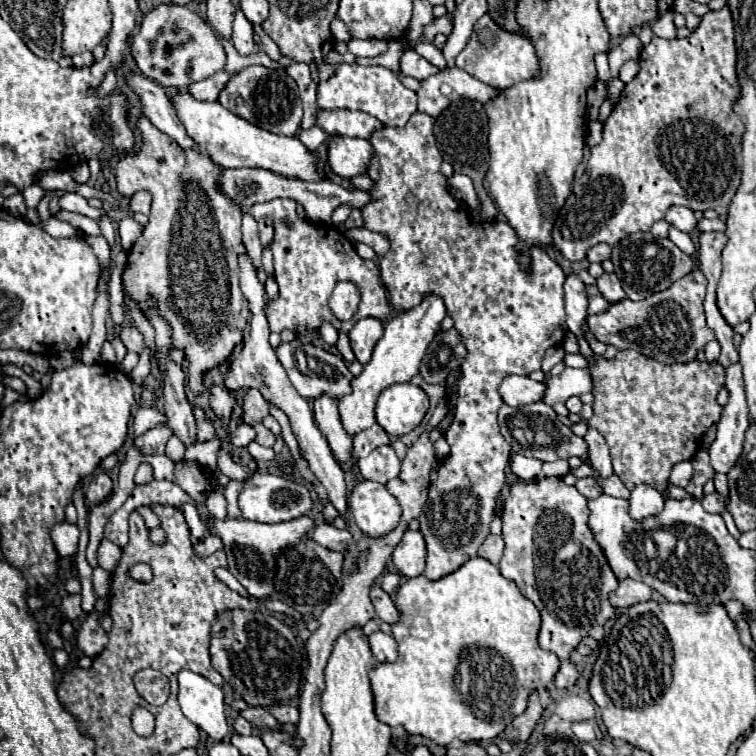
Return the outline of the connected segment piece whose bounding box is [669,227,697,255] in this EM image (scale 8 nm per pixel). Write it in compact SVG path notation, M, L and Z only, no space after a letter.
M671 227L671 229L669 229L669 239L671 239L683 253L687 253L687 255L695 255L695 253L697 253L697 247L695 247L691 235L685 235L685 233L677 231L675 227Z

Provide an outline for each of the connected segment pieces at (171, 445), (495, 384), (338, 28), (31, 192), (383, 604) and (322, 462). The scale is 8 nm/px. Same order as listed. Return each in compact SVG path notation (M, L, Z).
M173 435L173 437L169 437L169 441L167 441L165 455L167 455L171 461L179 463L179 461L181 461L181 449L185 449L185 445L183 445L183 443Z
M415 113L407 127L391 129L383 127L369 139L377 151L371 159L367 175L375 181L371 189L373 201L367 203L361 213L365 227L389 237L391 249L381 257L379 269L385 289L389 291L391 305L399 311L407 311L421 303L429 291L437 291L445 299L447 313L455 321L455 329L461 333L467 347L465 363L461 365L461 379L457 383L457 403L453 413L453 423L445 437L451 447L447 461L437 469L437 483L429 487L431 521L421 521L421 533L427 543L427 569L423 577L437 581L453 571L457 571L467 559L477 555L479 545L489 535L489 523L495 517L495 501L505 485L505 469L509 465L509 443L501 439L497 431L497 411L503 405L499 397L499 383L507 375L529 375L541 369L543 355L549 347L561 345L567 333L565 305L563 305L563 269L543 251L531 249L533 267L531 273L521 271L517 265L517 235L505 221L473 225L467 209L447 191L445 177L441 175L441 153L433 137L433 119L425 113Z
M333 19L331 25L329 25L329 29L331 29L331 33L333 33L333 37L335 37L337 41L349 41L349 31L345 31L343 25L345 25L345 23L341 23L339 19Z
M29 185L27 189L23 189L25 205L27 205L27 207L31 207L31 209L35 209L35 207L37 207L37 203L41 201L43 193L45 193L45 189L41 189L39 185Z
M373 587L371 589L371 603L373 603L375 613L377 613L377 617L381 621L385 621L389 625L393 625L393 623L399 621L399 611L397 611L393 599L381 587Z
M239 255L239 281L241 281L241 291L243 291L247 303L249 303L249 309L251 309L251 333L249 333L249 343L245 345L245 349L241 349L239 355L231 357L229 373L225 377L225 385L229 389L239 389L239 387L255 387L255 389L259 389L261 395L271 405L275 405L277 409L281 409L289 417L291 429L293 429L293 433L295 433L295 437L299 441L303 457L309 463L309 469L325 485L325 489L329 493L329 501L333 503L333 507L339 513L345 513L347 511L347 489L345 489L343 471L341 471L339 463L333 459L333 453L329 449L327 439L317 429L317 425L313 421L313 411L309 409L309 403L305 399L301 399L301 395L297 395L295 387L287 379L287 373L283 369L283 365L279 363L279 359L275 355L275 349L269 345L269 325L267 325L267 317L265 317L267 297L265 297L263 285L257 279L257 269L253 267L249 255Z

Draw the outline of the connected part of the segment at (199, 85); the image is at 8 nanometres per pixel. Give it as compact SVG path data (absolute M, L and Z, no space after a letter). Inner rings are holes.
M217 71L211 77L191 83L187 87L187 91L197 99L197 101L217 101L217 95L221 93L221 87L225 87L225 83L231 79L229 73L225 71Z

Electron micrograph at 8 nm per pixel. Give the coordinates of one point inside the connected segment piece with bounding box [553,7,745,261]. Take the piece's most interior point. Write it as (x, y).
(674, 123)

